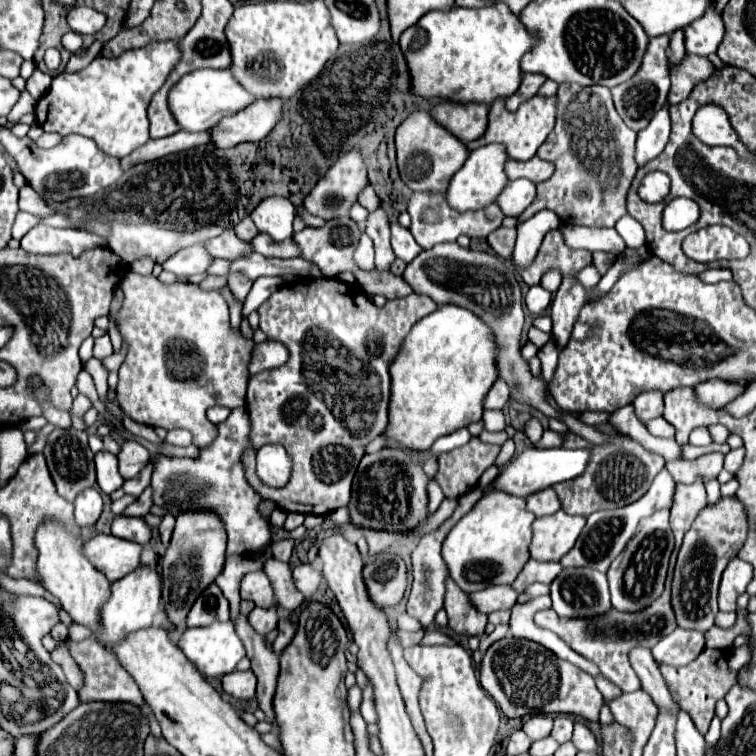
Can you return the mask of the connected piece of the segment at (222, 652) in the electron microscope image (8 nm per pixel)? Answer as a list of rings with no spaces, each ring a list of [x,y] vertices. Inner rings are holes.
[[[216,622],[202,628],[186,628],[178,640],[178,648],[186,654],[186,658],[200,670],[200,674],[216,678],[234,672],[236,664],[246,656],[244,644],[234,632],[234,624],[228,622]]]

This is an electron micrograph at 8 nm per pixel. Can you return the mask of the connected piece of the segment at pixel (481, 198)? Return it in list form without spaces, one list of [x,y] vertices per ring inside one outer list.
[[[488,144],[488,146],[472,150],[468,154],[468,160],[464,162],[464,166],[450,180],[450,186],[446,190],[448,204],[458,212],[478,210],[478,208],[492,204],[498,198],[498,194],[504,190],[504,186],[508,184],[508,176],[504,172],[506,160],[508,160],[508,156],[506,156],[506,148],[502,148],[502,144]]]

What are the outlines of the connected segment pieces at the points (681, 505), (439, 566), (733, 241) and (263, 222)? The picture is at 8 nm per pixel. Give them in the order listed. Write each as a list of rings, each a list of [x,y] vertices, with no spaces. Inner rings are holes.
[[[698,478],[692,484],[676,484],[676,494],[674,494],[674,504],[670,512],[670,526],[676,536],[676,548],[682,544],[682,538],[686,534],[686,528],[692,526],[696,514],[708,504],[706,500],[706,490],[702,480]]]
[[[474,488],[470,492],[466,492],[462,498],[460,498],[460,504],[456,508],[456,512],[432,534],[426,534],[422,536],[420,544],[416,546],[416,550],[412,552],[412,590],[410,590],[410,598],[408,598],[408,614],[414,616],[416,620],[420,620],[422,626],[432,626],[434,624],[434,616],[436,612],[442,608],[442,602],[444,602],[444,578],[448,574],[448,568],[442,560],[442,554],[440,554],[440,548],[442,548],[442,542],[446,538],[446,534],[450,532],[450,528],[482,498],[482,490],[480,488]]]
[[[722,225],[708,226],[700,232],[696,230],[682,242],[682,250],[688,258],[694,258],[698,262],[744,258],[750,252],[748,242],[740,234]]]
[[[272,196],[272,198],[262,200],[254,208],[250,218],[256,224],[258,232],[270,234],[274,240],[280,242],[280,240],[286,240],[294,234],[294,230],[292,230],[294,214],[296,214],[296,208],[290,200],[280,198],[280,196]]]

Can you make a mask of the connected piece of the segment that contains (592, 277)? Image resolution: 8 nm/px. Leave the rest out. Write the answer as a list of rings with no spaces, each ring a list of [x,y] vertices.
[[[590,264],[590,266],[582,268],[580,272],[576,272],[576,278],[580,280],[580,284],[582,284],[584,288],[594,288],[594,286],[598,284],[598,280],[600,280],[600,274],[598,274],[598,270]]]

